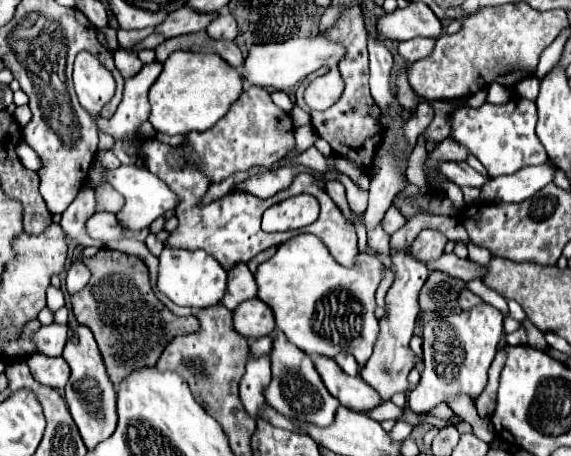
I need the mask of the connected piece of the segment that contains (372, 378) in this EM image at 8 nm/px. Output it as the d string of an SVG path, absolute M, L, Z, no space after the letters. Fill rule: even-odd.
M420 211L420 213L412 215L412 217L408 217L404 227L400 227L396 233L392 233L392 237L390 237L390 257L392 257L392 263L394 263L396 281L392 283L392 287L390 287L390 291L386 295L386 315L380 319L380 335L378 335L378 341L374 345L374 353L368 359L368 363L360 369L362 379L370 387L374 387L384 397L384 401L388 401L394 393L408 393L410 391L408 373L420 361L414 355L414 351L410 349L408 343L410 343L410 339L414 335L414 323L416 323L416 317L420 313L418 293L420 293L422 285L428 279L428 269L424 267L424 263L418 261L416 257L412 257L412 253L410 253L410 245L412 245L412 241L418 237L418 233L422 229L438 229L438 231L450 235L450 241L464 241L470 247L474 247L468 233L466 233L466 229L464 229L464 225L460 221L450 219L450 217L432 215L432 213L426 213L426 211Z

